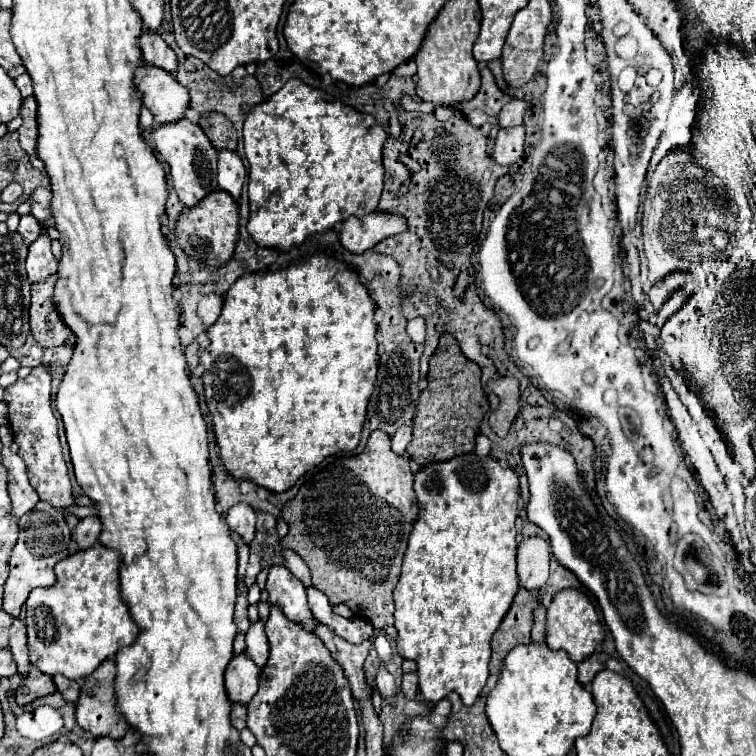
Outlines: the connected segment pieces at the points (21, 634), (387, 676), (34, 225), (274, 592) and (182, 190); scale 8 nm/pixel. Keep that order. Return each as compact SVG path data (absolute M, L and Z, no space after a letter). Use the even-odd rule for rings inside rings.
M16 618L10 628L10 652L14 654L14 662L18 664L18 672L28 676L30 670L30 656L26 646L26 624L22 618Z
M382 666L376 674L376 688L378 692L386 698L386 700L394 700L394 694L396 694L396 684L394 684L394 678L392 674Z
M32 214L22 216L20 224L18 224L18 234L26 242L26 246L30 246L40 236L40 222L36 218L32 218Z
M272 566L266 582L268 590L268 604L278 606L282 614L300 624L304 630L314 632L316 630L316 618L308 606L306 600L306 588L304 584L292 576L292 572L286 566Z
M190 120L176 122L172 126L160 126L158 130L152 132L154 146L162 160L170 164L170 176L174 190L184 206L196 206L204 196L212 194L218 190L216 186L216 174L218 174L218 152L216 148L208 142L206 134L200 130L200 126L192 124Z

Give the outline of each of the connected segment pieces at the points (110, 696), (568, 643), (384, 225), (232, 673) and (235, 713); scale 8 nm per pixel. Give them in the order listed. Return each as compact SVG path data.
M104 660L94 670L94 674L84 678L84 684L80 688L80 698L76 702L76 722L78 722L78 726L82 730L86 730L86 732L90 732L94 736L112 736L114 740L120 740L130 726L122 718L122 714L116 712L114 678L116 678L116 662L114 660Z
M562 590L552 598L546 614L546 644L552 650L566 650L568 656L578 664L588 658L598 644L602 644L606 632L600 624L600 618L592 606L592 602L578 590Z
M368 212L362 218L352 216L342 224L340 244L354 254L362 254L374 248L380 240L404 232L404 226L406 222L400 218L392 218L392 214Z
M240 654L230 660L226 668L226 692L232 704L248 704L258 690L260 670L246 656Z
M232 706L230 724L232 724L236 730L244 730L244 728L246 728L246 706Z

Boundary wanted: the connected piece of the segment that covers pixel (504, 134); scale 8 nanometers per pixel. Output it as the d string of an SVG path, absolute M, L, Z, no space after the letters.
M524 126L500 128L492 158L498 164L514 164L524 152Z

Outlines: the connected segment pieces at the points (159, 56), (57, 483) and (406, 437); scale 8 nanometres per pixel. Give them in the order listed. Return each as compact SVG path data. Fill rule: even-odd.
M144 32L140 36L140 46L142 46L142 54L144 54L144 60L150 64L150 66L156 66L156 68L162 68L170 74L176 74L178 70L178 60L176 60L176 54L174 50L162 40L160 34L152 34L152 32Z
M42 366L32 368L32 372L24 380L16 380L12 386L4 388L4 402L8 406L14 442L18 444L18 456L26 462L30 482L36 488L40 500L50 502L58 510L72 508L74 502L72 502L68 468L66 468L66 462L62 458L56 416L52 410L50 374Z
M404 424L394 436L392 436L392 450L396 454L404 454L406 452L406 446L410 444L412 440L412 426L410 424Z

